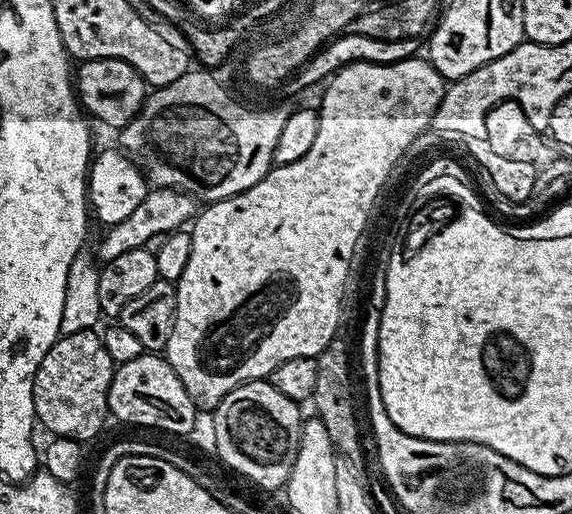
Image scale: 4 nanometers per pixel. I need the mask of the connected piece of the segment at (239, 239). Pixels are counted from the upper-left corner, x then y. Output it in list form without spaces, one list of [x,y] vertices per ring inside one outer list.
[[[414,55],[404,61],[390,61],[388,65],[374,65],[372,61],[357,61],[346,65],[338,73],[328,78],[324,86],[325,94],[319,104],[319,131],[315,134],[315,143],[311,143],[311,151],[303,155],[303,159],[295,159],[295,163],[274,165],[269,174],[255,187],[243,191],[234,197],[206,204],[198,212],[191,225],[191,255],[187,259],[187,267],[183,267],[183,275],[175,282],[177,286],[177,306],[175,307],[175,323],[171,327],[171,339],[163,351],[163,356],[169,365],[179,375],[187,395],[197,405],[198,410],[212,411],[232,389],[242,385],[244,381],[259,381],[268,378],[279,367],[279,363],[287,363],[287,359],[300,357],[318,357],[324,349],[338,336],[338,325],[343,316],[341,296],[344,283],[351,267],[352,256],[361,244],[361,232],[369,221],[369,212],[385,185],[385,180],[393,173],[397,160],[413,145],[413,140],[426,128],[433,124],[433,116],[443,99],[447,88],[446,78],[442,77],[433,62]]]

